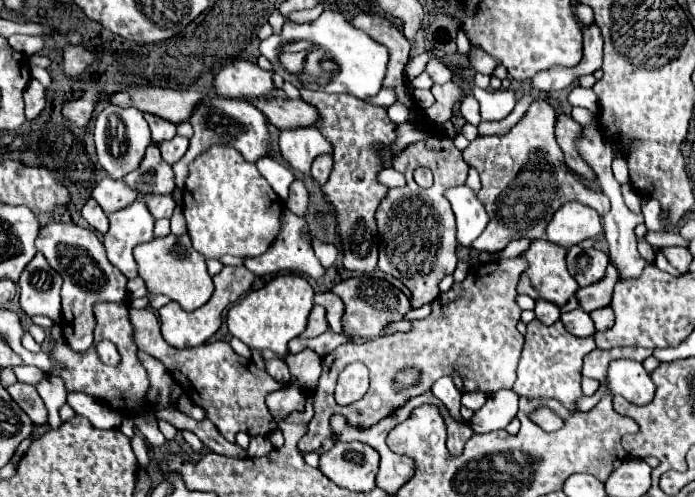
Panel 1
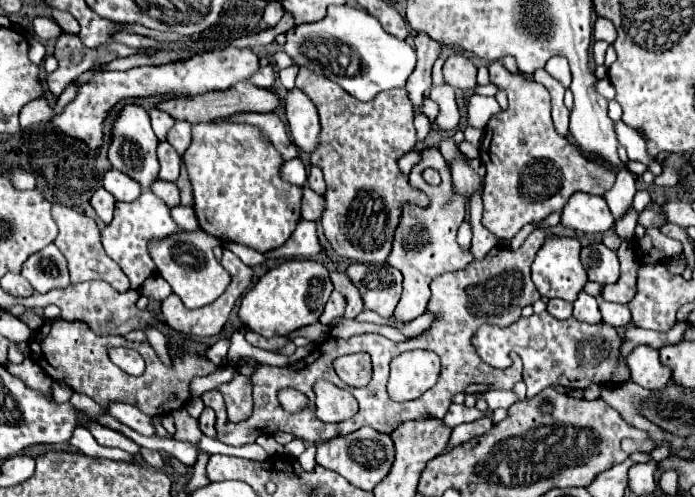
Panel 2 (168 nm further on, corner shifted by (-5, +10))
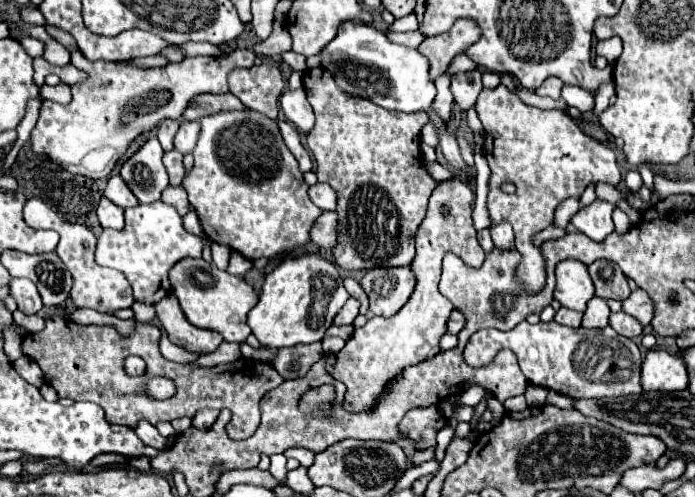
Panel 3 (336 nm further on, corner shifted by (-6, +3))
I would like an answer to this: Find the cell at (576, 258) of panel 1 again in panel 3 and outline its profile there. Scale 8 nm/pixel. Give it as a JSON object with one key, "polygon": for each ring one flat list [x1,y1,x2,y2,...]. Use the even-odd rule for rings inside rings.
{"polygon":[[599,259,593,265,589,265,589,275,595,283,595,291,603,299,627,299,631,289,627,285,627,277,623,275,621,267,613,261]]}

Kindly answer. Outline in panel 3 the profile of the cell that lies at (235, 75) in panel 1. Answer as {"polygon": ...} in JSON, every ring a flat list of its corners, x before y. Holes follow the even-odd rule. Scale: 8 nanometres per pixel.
{"polygon":[[235,49,227,57,185,57,179,63,169,63,161,69,141,69,127,63,109,63,109,61,89,61,81,55,81,51,73,51,71,59,75,59,75,67,89,73,85,81,71,85,71,103,59,105,53,101,43,101,41,115,37,121,37,127,31,133,31,151,39,155,47,155,53,163,57,163,61,169,89,177,89,179,103,179,107,177,121,155,129,149,129,145,135,141,137,135,155,129,165,119,179,121,187,103,201,93,227,93,227,77,237,67,253,67,255,53,249,49]]}

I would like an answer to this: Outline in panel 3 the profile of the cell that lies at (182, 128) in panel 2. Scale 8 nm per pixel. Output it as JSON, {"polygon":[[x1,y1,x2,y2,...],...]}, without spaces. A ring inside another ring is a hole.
{"polygon":[[183,121,177,135,175,135,175,149,179,149,183,155,191,153,197,143,199,131,201,131,199,121]]}

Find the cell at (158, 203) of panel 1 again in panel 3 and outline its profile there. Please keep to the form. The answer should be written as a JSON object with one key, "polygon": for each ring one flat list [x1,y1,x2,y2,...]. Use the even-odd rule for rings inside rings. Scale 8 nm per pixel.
{"polygon":[[167,187,167,189,163,191,161,201,173,205,173,207,179,211,181,217,187,215,187,211,189,211,189,199,187,199,187,191,185,191,183,187]]}

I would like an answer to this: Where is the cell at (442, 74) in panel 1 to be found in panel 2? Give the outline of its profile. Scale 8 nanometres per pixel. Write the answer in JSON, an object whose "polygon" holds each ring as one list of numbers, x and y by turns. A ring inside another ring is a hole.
{"polygon":[[450,56,444,62,444,80,460,90,476,86,476,66,466,56]]}

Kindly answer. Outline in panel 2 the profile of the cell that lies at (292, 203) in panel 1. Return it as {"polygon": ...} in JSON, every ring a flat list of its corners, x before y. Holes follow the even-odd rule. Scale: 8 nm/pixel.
{"polygon":[[308,186,302,188,302,218,318,220,324,210,324,200,320,194,314,194]]}

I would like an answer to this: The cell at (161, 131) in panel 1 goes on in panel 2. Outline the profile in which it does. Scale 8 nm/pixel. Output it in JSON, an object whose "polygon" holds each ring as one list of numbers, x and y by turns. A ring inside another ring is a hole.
{"polygon":[[158,108,150,110,150,118,152,118,152,128,154,128,154,134,158,136,158,140,164,140,168,130,176,124,176,120,170,114,166,114,166,112,158,110]]}

